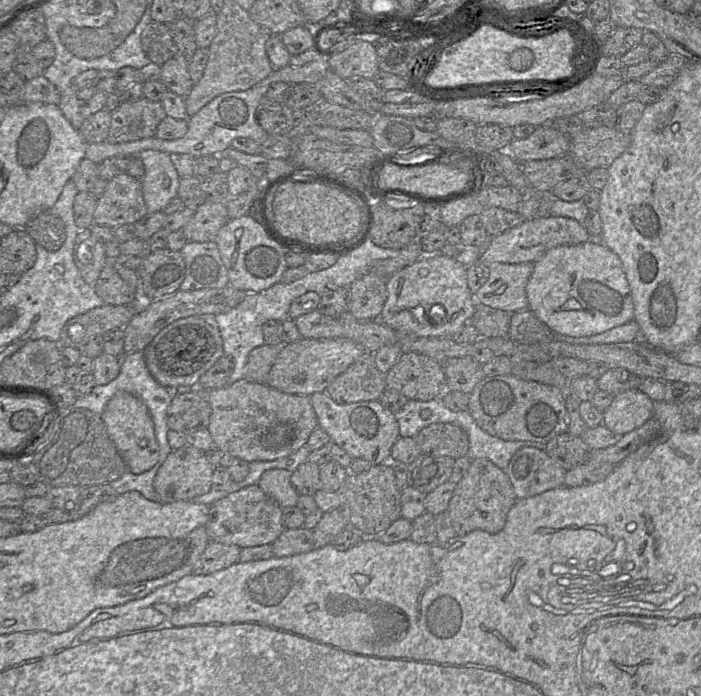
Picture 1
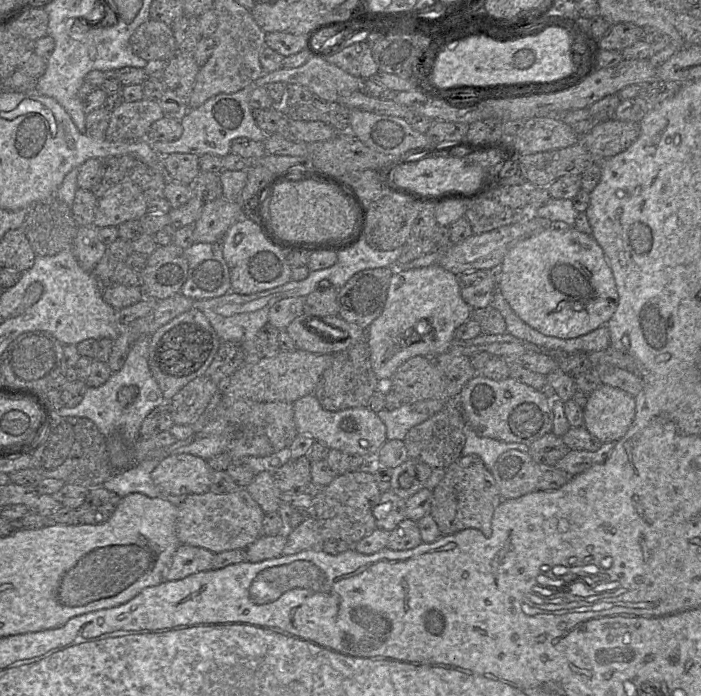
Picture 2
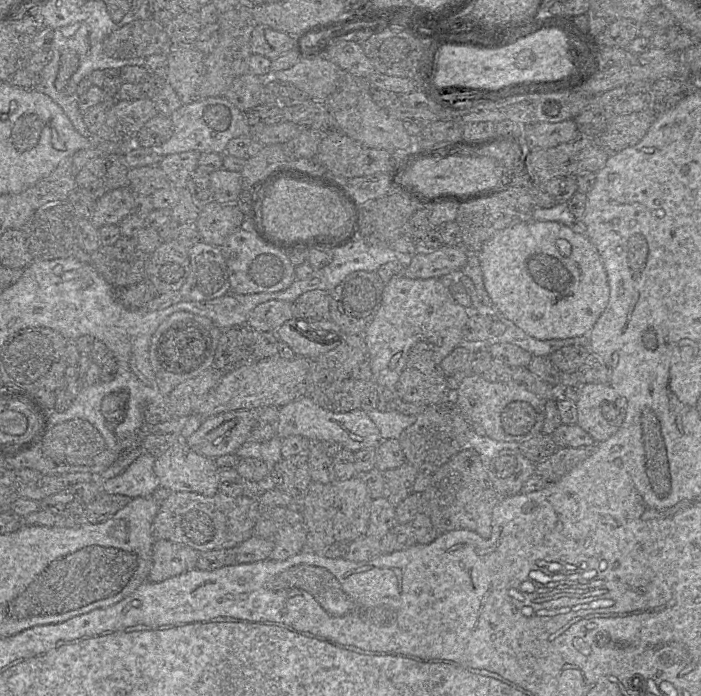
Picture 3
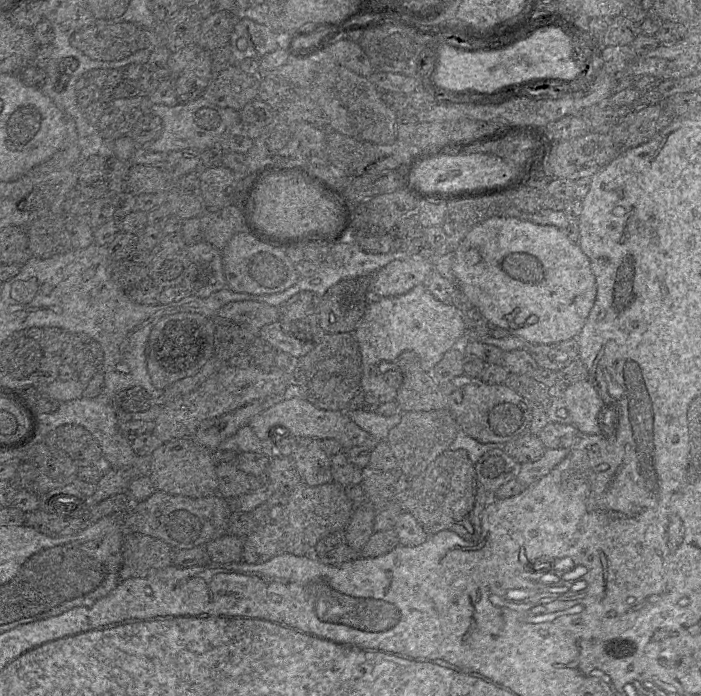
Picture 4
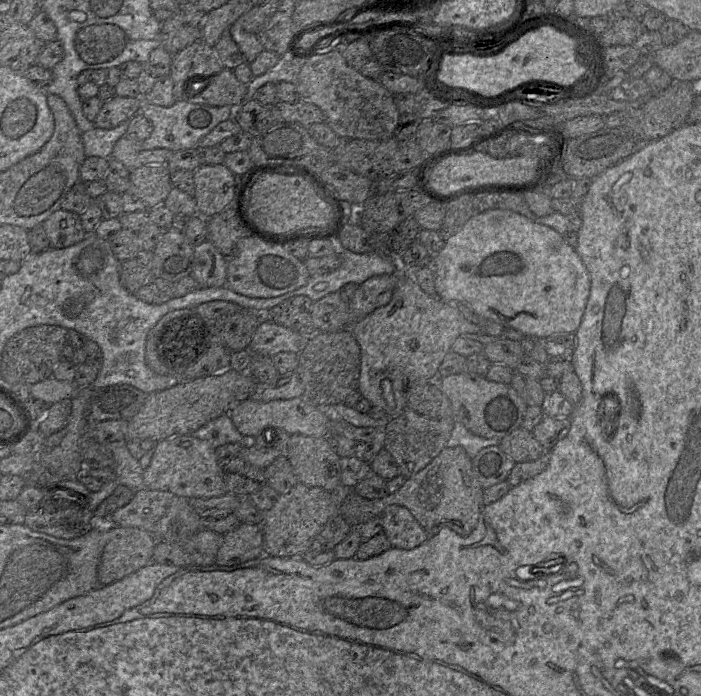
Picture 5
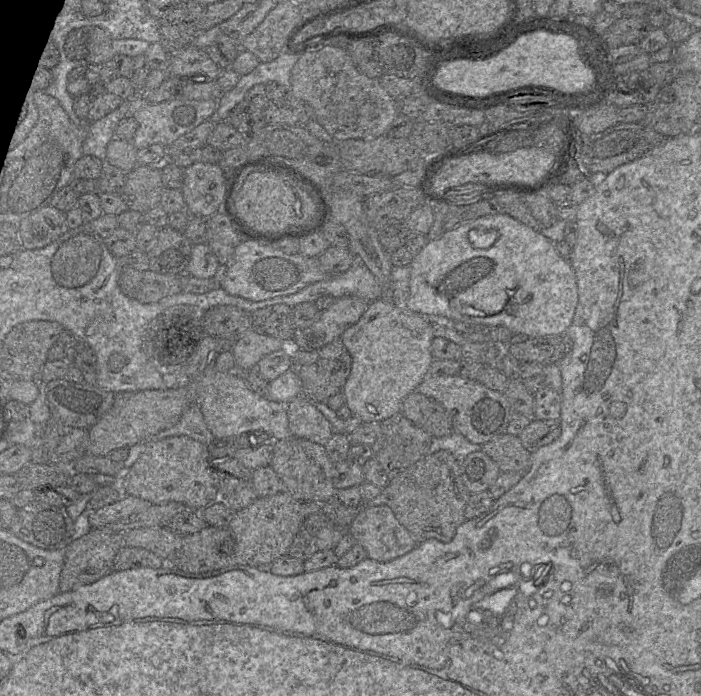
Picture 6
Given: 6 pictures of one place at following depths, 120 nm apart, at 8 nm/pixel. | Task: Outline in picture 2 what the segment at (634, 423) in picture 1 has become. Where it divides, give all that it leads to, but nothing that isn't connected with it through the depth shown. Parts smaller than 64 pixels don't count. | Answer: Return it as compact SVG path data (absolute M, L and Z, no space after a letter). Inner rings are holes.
M602 384L588 395L583 427L602 443L616 443L635 417L635 397L617 387ZM618 406L618 416L614 415Z

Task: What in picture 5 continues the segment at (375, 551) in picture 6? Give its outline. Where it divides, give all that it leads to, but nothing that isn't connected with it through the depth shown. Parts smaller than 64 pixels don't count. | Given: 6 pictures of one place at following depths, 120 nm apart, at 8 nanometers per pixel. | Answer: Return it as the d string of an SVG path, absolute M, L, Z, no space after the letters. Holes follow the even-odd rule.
M390 506L380 517L383 524L382 533L386 535L392 548L414 549L429 538L423 527L403 506Z

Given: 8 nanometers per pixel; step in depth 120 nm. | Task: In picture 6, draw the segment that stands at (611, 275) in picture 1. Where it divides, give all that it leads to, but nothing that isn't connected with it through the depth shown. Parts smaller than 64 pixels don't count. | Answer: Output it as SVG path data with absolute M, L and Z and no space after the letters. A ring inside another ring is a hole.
M495 214L478 217L445 232L438 238L428 240L428 243L414 255L410 266L410 288L407 308L423 315L444 316L453 321L484 324L489 327L502 326L513 334L525 334L529 338L543 336L563 336L571 325L578 303L578 288L574 270L568 260L562 258L552 241L543 236L540 231L533 230L520 221L506 214Z

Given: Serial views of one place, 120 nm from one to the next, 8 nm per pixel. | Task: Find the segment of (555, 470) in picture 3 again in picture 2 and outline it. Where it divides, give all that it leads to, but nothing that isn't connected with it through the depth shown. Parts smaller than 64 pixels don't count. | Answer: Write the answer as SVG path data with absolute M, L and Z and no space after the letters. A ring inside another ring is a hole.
M609 442L603 443L596 451L570 449L569 452L555 464L555 468L563 470L570 475L578 475L594 465L605 462L614 446L614 442Z

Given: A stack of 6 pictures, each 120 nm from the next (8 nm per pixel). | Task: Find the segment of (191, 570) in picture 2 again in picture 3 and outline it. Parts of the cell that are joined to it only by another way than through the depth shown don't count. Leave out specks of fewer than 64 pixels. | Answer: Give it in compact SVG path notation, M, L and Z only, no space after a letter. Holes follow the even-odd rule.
M156 539L153 545L150 582L160 582L196 568L200 552L184 544Z

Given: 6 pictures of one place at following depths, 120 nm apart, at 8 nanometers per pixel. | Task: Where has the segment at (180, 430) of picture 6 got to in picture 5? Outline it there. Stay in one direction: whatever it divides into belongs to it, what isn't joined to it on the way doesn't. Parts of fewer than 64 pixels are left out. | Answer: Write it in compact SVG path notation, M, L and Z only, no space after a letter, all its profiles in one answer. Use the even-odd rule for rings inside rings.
M223 414L198 429L193 434L196 438L208 442L217 448L224 444L249 444L250 441L237 430L229 414Z

